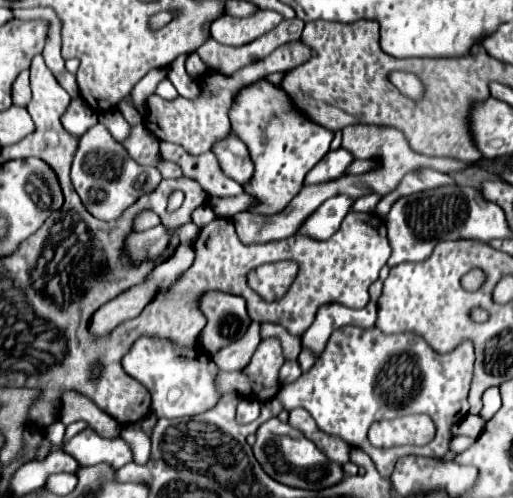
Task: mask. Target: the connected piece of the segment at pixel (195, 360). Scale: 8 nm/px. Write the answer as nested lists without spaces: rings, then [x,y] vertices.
[[[141,337],[133,349],[121,359],[121,365],[125,369],[127,375],[135,377],[139,383],[143,383],[149,393],[151,393],[151,407],[153,407],[153,413],[157,417],[193,417],[193,415],[199,415],[199,413],[205,413],[209,411],[211,407],[214,407],[219,400],[219,391],[217,391],[217,371],[219,367],[211,361],[211,357],[207,357],[203,351],[199,349],[187,349],[187,347],[177,347],[175,343],[169,343],[169,341],[161,341],[161,339],[149,339],[149,337]]]

